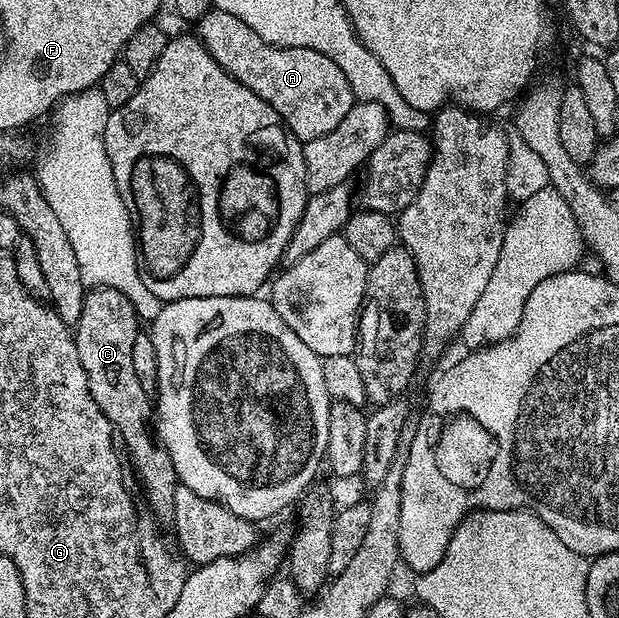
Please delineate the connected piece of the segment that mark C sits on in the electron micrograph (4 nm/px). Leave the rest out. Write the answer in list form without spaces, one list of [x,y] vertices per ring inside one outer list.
[[[93,287],[84,296],[84,304],[82,305],[82,317],[80,318],[79,323],[75,324],[75,327],[74,327],[74,338],[76,340],[76,348],[78,349],[78,357],[82,361],[82,369],[86,369],[86,381],[90,385],[90,397],[94,397],[94,403],[96,405],[98,405],[98,409],[102,413],[106,413],[106,417],[112,423],[114,431],[115,431],[115,434],[118,436],[119,442],[122,444],[123,450],[126,452],[126,455],[127,455],[127,451],[126,450],[128,450],[128,455],[129,455],[130,458],[132,458],[132,467],[133,467],[134,470],[136,470],[136,475],[137,475],[138,478],[140,478],[141,485],[144,486],[144,495],[145,495],[146,498],[148,498],[148,503],[149,503],[150,506],[152,506],[153,513],[157,515],[157,517],[155,516],[155,518],[157,520],[159,520],[159,522],[161,524],[163,524],[162,522],[164,522],[164,525],[168,525],[168,524],[171,524],[172,518],[174,517],[174,493],[176,492],[176,488],[178,486],[178,480],[177,480],[177,477],[176,477],[176,470],[174,469],[174,461],[170,461],[170,453],[168,452],[167,449],[164,448],[163,443],[161,443],[159,438],[157,438],[157,436],[154,434],[154,427],[153,427],[153,424],[152,424],[153,419],[154,419],[154,403],[153,403],[153,400],[150,398],[149,392],[146,392],[146,391],[144,391],[142,389],[142,381],[138,381],[138,373],[134,373],[134,341],[142,333],[142,327],[140,327],[140,326],[142,326],[142,320],[141,320],[140,316],[137,315],[136,310],[134,309],[134,305],[130,305],[130,297],[126,297],[122,293],[118,293],[118,289],[110,289],[109,287]]]

